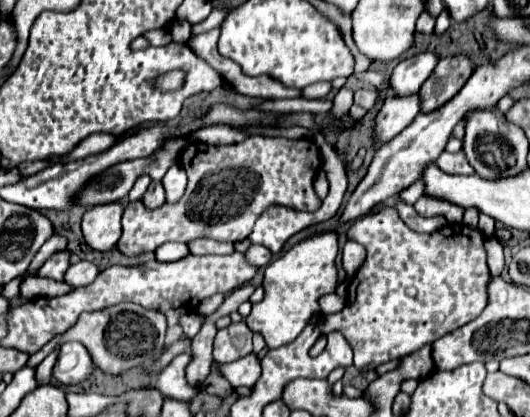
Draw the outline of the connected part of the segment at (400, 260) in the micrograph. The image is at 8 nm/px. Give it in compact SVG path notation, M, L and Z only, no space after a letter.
M384 207L378 213L368 213L356 219L346 231L346 239L366 247L366 261L352 279L348 289L350 297L346 297L344 309L334 315L324 315L318 327L324 333L338 331L346 337L354 351L354 367L358 371L368 371L386 361L402 359L466 325L484 311L492 273L486 263L484 235L480 229L466 227L464 223L448 223L434 233L416 233L400 219L394 207Z

